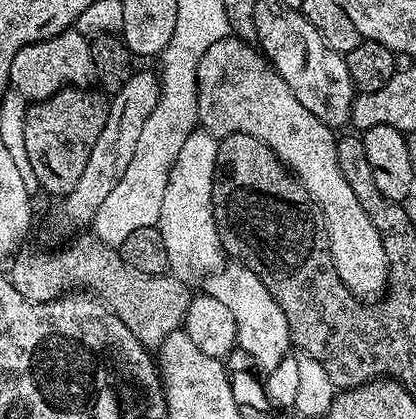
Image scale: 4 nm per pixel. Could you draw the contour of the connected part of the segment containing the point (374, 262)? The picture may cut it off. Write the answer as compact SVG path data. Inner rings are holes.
M228 36L217 40L201 56L201 64L197 66L199 126L218 139L230 134L248 134L265 143L298 178L307 190L308 199L321 211L327 249L345 288L360 300L382 298L389 281L383 236L376 219L367 215L368 207L357 200L357 192L353 192L347 173L341 168L336 131L317 120L293 96L289 84L285 84L274 66L251 45L238 36Z

